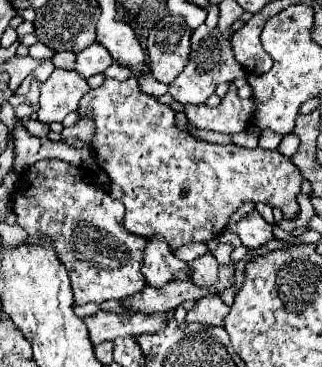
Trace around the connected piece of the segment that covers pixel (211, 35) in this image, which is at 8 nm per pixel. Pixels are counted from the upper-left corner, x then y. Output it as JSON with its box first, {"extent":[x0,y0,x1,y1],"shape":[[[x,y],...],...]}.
{"extent":[169,24,247,104],"shape":[[[201,24],[199,28],[193,30],[191,36],[191,56],[187,66],[183,68],[183,72],[169,84],[169,94],[185,104],[203,104],[213,92],[215,86],[221,82],[233,82],[235,78],[245,78],[247,72],[243,72],[243,66],[235,60],[231,42],[217,30],[209,30],[205,24]]]}

